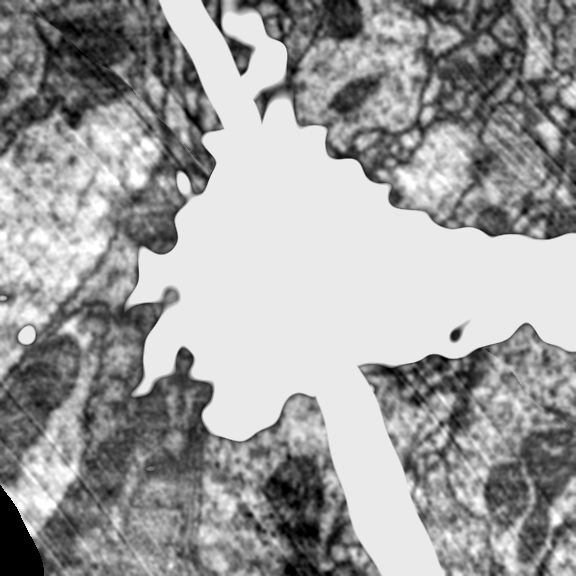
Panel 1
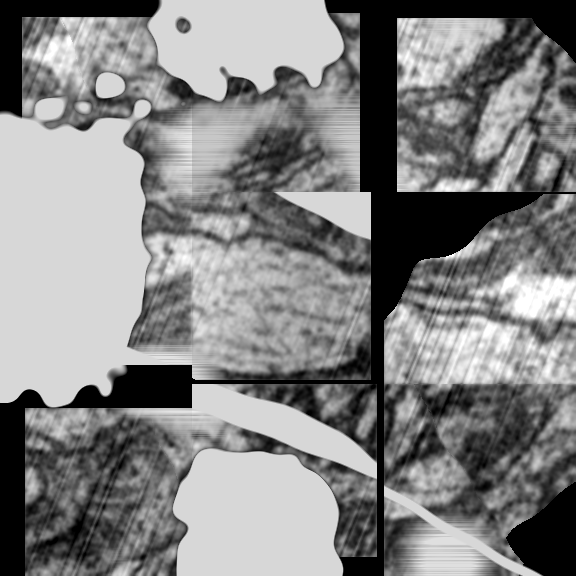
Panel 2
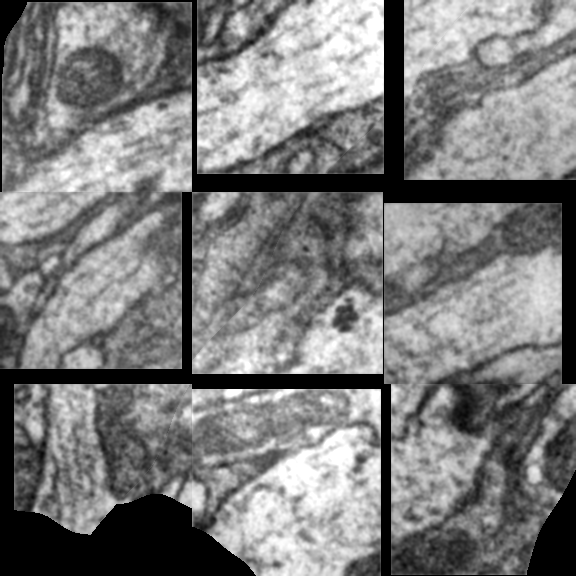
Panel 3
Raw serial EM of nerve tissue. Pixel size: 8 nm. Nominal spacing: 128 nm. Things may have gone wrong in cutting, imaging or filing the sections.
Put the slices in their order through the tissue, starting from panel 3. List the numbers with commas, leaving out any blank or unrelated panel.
3, 2, 1

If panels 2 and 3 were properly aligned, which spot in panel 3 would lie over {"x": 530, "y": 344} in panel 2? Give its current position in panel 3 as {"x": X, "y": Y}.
{"x": 499, "y": 339}

